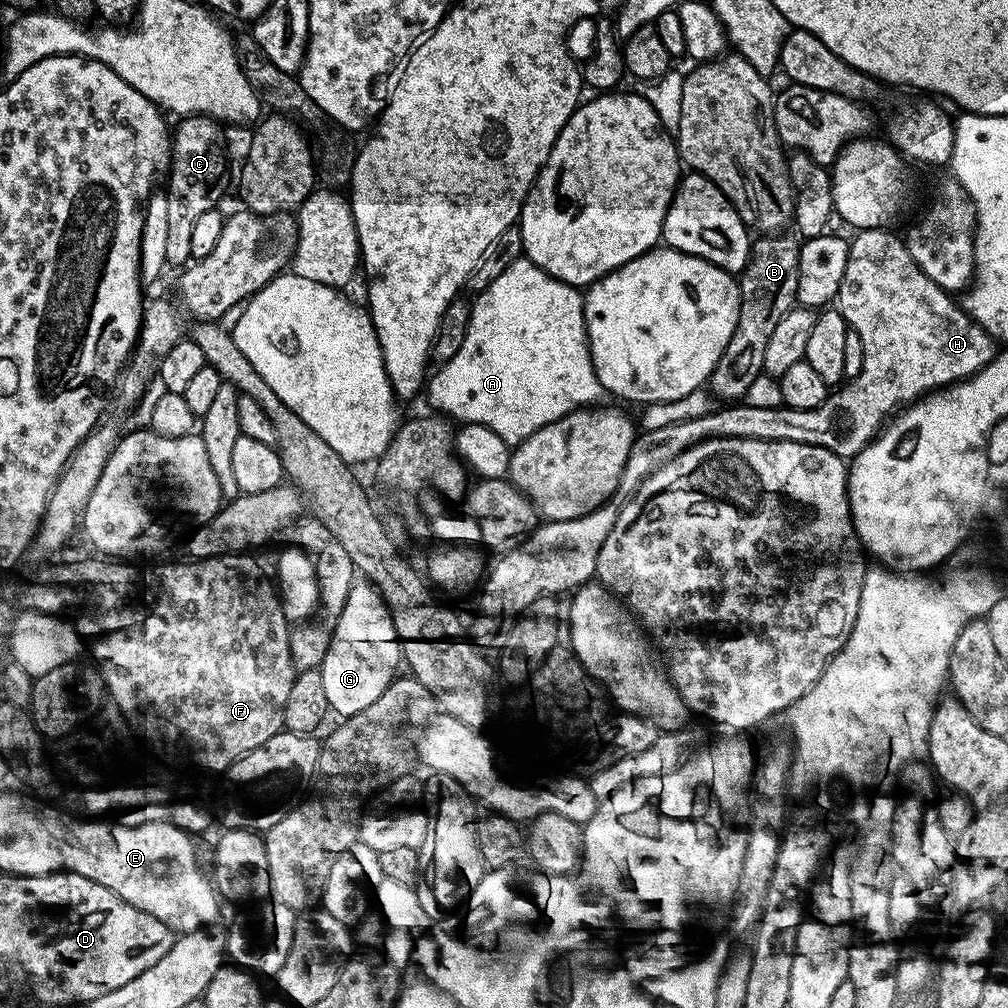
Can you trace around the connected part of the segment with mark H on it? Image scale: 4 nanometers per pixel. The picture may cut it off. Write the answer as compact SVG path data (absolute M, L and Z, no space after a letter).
M887 227L866 228L857 231L855 233L856 237L851 237L848 246L846 274L842 274L840 289L834 301L835 307L839 308L842 318L847 322L849 329L858 334L858 342L862 342L862 346L864 347L862 370L857 376L851 377L847 382L841 383L835 390L829 391L826 402L822 402L822 406L818 406L814 410L794 410L787 406L757 407L750 406L745 402L732 402L727 406L717 407L715 411L702 414L701 417L694 418L690 421L682 421L676 425L659 427L658 430L641 431L637 435L635 442L632 443L632 453L628 455L626 466L620 475L619 495L624 498L631 496L632 493L636 492L642 486L642 482L646 482L646 478L650 478L650 474L654 474L666 462L670 462L686 449L693 448L700 441L713 440L714 438L754 438L755 440L765 440L766 442L802 442L806 446L822 446L826 450L833 452L836 456L851 458L859 454L871 440L875 440L880 435L882 429L885 427L886 421L893 414L901 411L907 405L915 404L920 397L927 396L930 392L947 388L955 384L957 380L966 380L978 370L986 367L996 356L998 351L997 341L993 340L992 335L986 330L982 330L982 326L978 326L978 322L973 320L957 301L955 304L952 301L955 299L949 293L945 292L943 288L940 288L934 282L930 282L930 278L926 278L926 274L922 274L922 270L916 265L914 258L910 258L910 250L904 244L903 239L899 235L895 236L890 231Z

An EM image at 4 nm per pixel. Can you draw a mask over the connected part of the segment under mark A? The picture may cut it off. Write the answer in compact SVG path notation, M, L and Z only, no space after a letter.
M526 258L513 262L506 270L502 271L502 274L498 278L490 282L488 289L475 297L472 304L470 322L466 330L466 342L462 342L462 347L459 348L458 354L454 354L454 358L450 358L447 364L439 365L435 370L437 372L434 373L435 371L433 371L431 373L430 379L426 384L426 396L428 392L429 402L436 407L433 409L437 413L451 418L453 421L460 420L459 422L463 422L464 424L481 424L482 426L486 426L490 430L494 430L494 434L501 436L509 446L519 444L521 440L524 440L528 436L533 436L538 430L542 430L542 426L554 422L566 414L576 412L579 408L595 405L599 401L596 399L599 396L603 397L605 395L604 387L600 385L596 377L596 371L592 365L592 355L588 349L588 331L586 330L584 298L581 289L570 286L566 282L562 282L558 278L546 274L546 270L534 266L534 262L530 262Z

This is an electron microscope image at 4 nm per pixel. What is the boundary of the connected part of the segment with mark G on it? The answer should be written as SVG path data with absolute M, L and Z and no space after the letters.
M358 574L351 582L346 604L332 630L331 644L319 667L329 709L342 718L366 710L394 680L401 662L401 641L390 611L375 585Z

